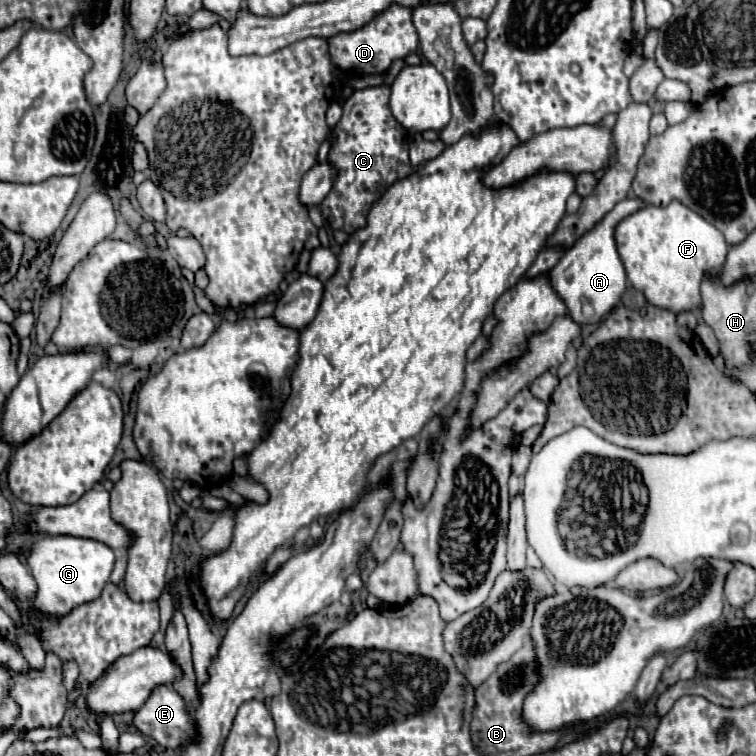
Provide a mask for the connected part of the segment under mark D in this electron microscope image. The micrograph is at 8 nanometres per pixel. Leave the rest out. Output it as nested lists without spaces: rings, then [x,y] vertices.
[[[390,4],[384,12],[380,12],[374,20],[370,20],[366,26],[354,30],[354,32],[344,32],[344,34],[334,34],[328,38],[328,54],[332,68],[340,70],[342,74],[382,74],[386,68],[398,60],[408,56],[410,52],[416,52],[418,48],[418,34],[414,30],[414,24],[410,22],[410,14],[414,8],[400,6],[400,4]]]

